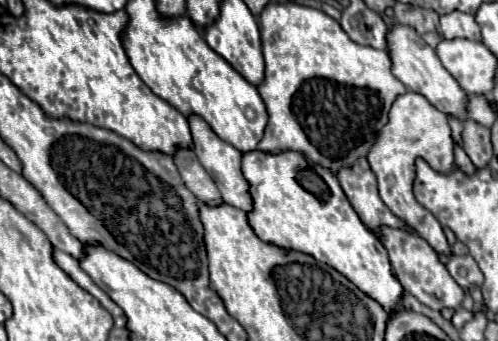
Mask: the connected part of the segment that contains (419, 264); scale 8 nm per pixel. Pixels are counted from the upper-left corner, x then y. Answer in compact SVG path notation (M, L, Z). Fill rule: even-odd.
M381 227L379 237L383 239L383 245L389 251L393 271L405 291L409 291L421 303L425 303L427 307L437 309L437 311L461 307L465 291L455 283L455 279L449 275L447 267L439 261L437 251L423 237L405 233L401 229L389 229L389 227Z

